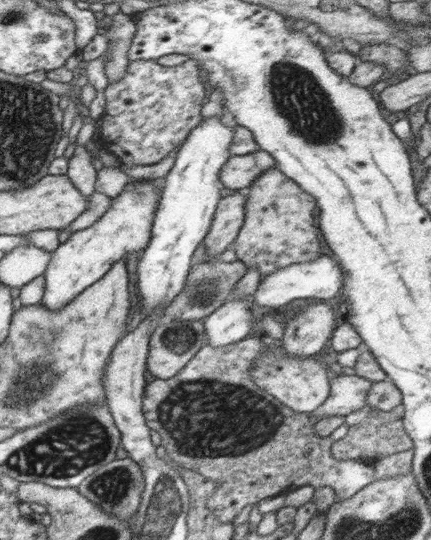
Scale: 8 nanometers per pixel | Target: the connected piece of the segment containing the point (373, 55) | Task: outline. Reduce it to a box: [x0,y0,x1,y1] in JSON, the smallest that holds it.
[359,43,409,74]

